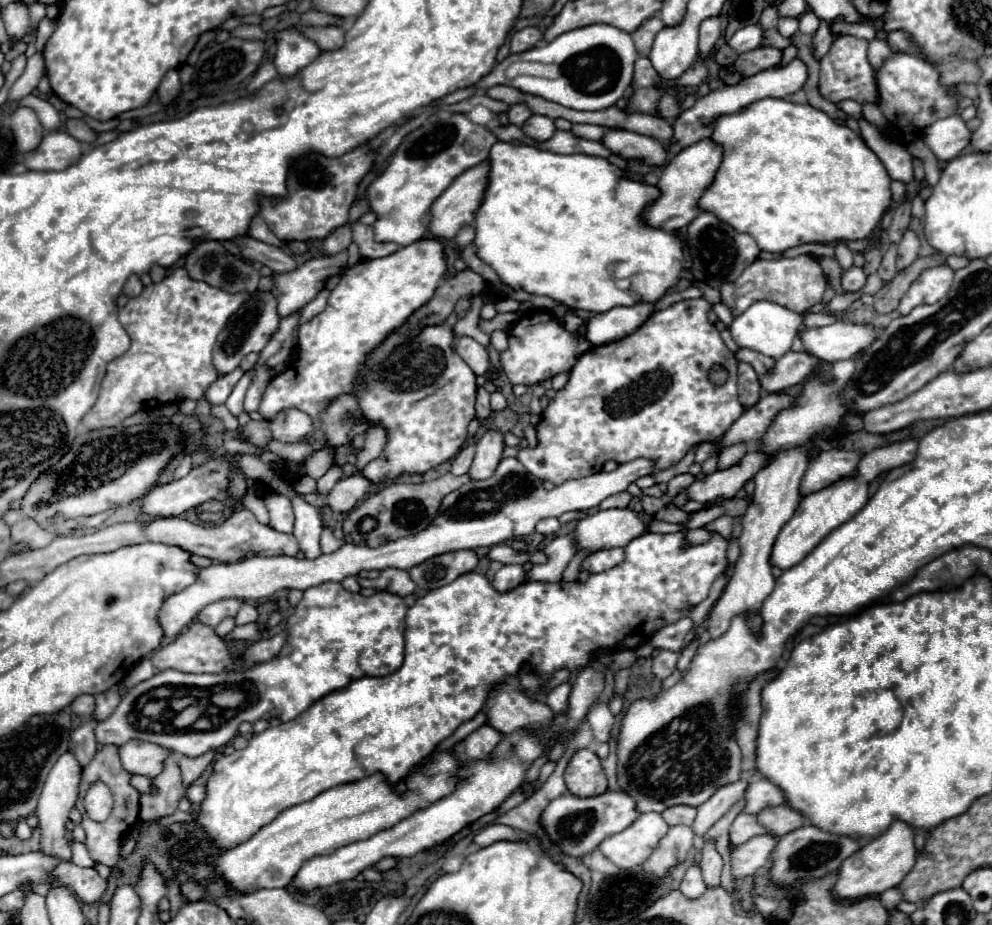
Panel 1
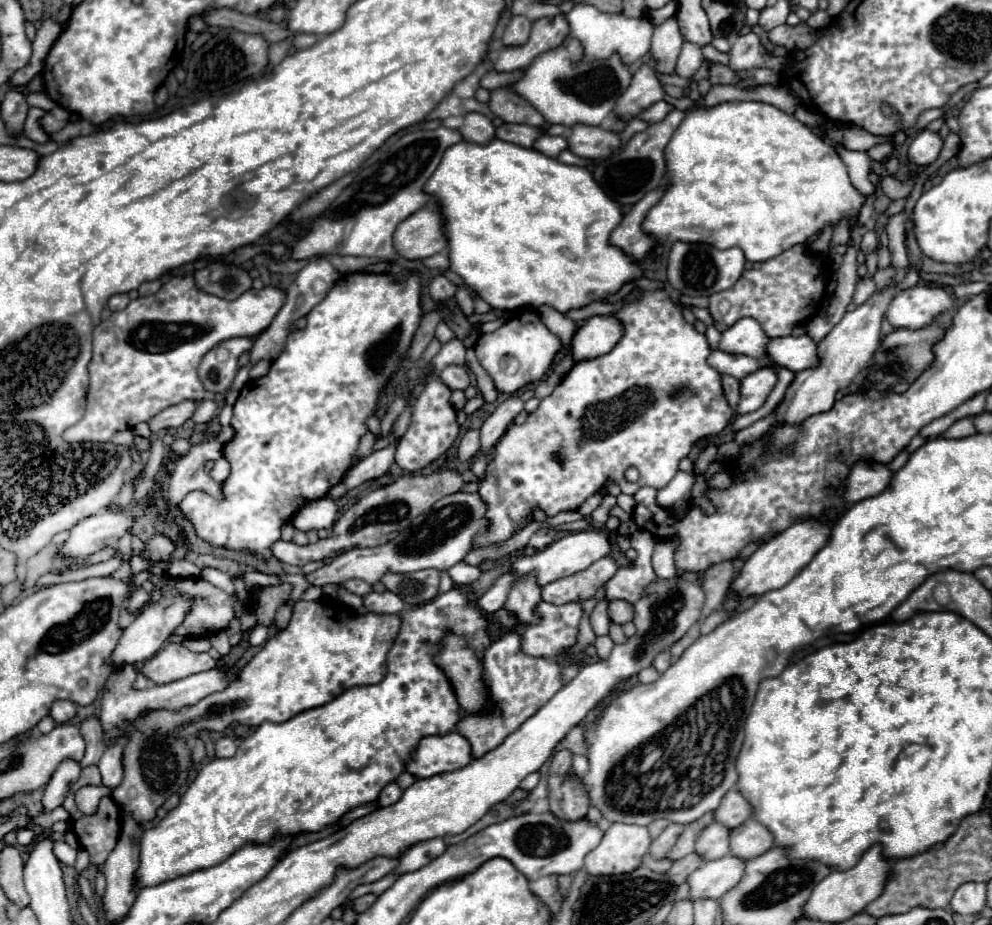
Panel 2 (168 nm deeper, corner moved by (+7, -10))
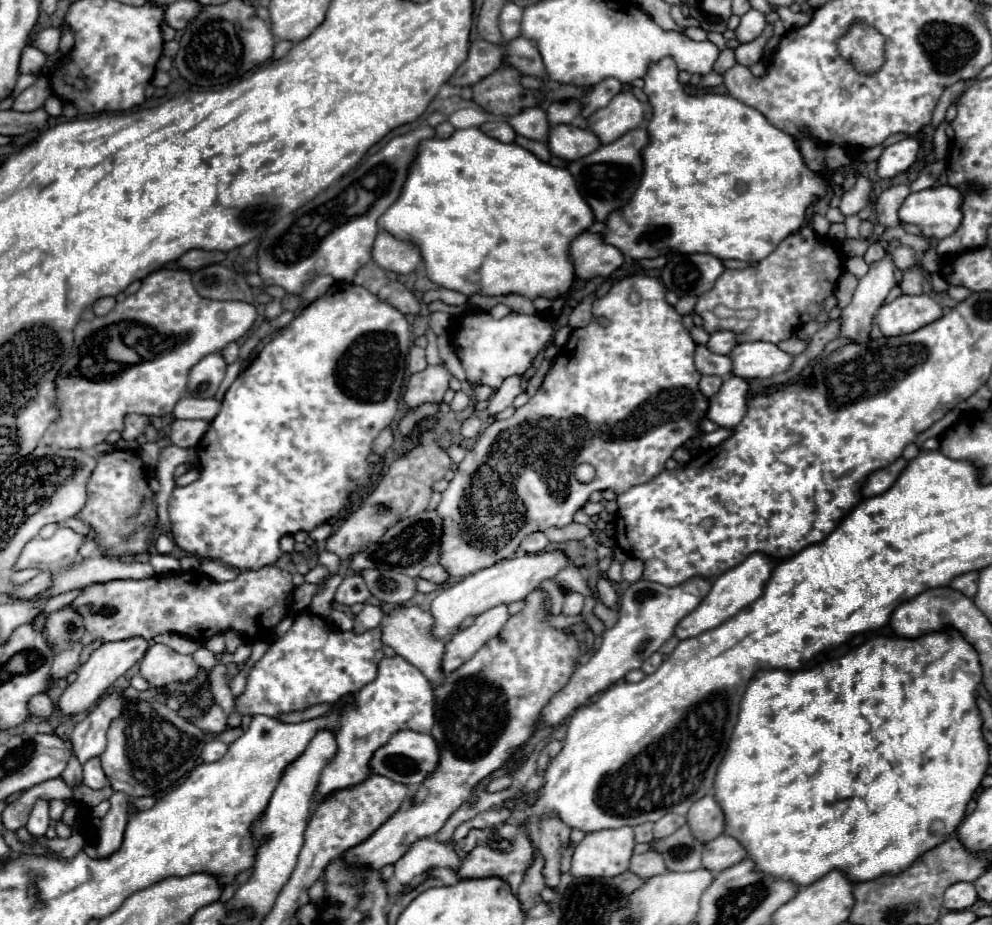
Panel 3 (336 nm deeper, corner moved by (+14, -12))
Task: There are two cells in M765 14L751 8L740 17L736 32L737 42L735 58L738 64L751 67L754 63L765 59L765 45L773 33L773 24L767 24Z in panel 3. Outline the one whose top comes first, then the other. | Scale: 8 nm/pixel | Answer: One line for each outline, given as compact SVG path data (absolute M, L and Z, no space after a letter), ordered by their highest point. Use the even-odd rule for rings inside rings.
M751 8L740 17L740 23L734 32L736 32L736 38L738 43L745 44L747 42L752 42L755 38L757 39L762 31L767 26L765 14Z
M767 24L760 36L752 42L739 43L735 48L735 58L738 64L751 67L754 63L765 59L765 45L770 40L773 33L773 24Z

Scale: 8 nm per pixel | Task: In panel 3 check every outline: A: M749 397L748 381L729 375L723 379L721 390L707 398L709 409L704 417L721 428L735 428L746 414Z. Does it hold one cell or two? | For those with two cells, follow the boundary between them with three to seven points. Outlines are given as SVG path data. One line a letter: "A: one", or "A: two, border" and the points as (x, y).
A: one

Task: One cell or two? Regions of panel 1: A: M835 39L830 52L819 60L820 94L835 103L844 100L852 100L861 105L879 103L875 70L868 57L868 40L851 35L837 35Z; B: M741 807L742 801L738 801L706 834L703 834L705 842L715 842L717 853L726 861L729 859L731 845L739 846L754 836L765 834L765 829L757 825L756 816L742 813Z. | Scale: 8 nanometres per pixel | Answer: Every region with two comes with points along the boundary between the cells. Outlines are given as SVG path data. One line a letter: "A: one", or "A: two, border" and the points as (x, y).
A: one
B: two, border (741, 813), (728, 826), (728, 841), (730, 845)

